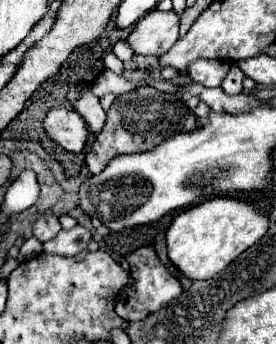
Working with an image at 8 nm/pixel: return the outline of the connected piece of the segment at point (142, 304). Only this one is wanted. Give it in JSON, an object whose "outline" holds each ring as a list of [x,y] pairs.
{"outline":[[[143,246],[131,254],[125,256],[125,260],[131,266],[131,276],[135,280],[135,288],[125,288],[121,296],[117,298],[117,314],[125,320],[143,320],[149,314],[157,312],[159,308],[167,306],[173,298],[181,294],[181,284],[179,280],[159,262],[153,246]]]}

